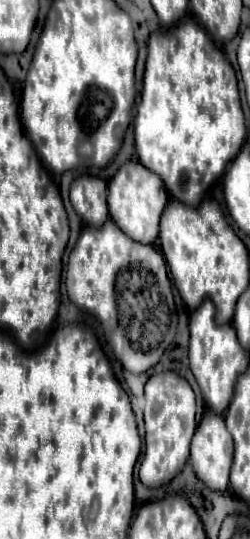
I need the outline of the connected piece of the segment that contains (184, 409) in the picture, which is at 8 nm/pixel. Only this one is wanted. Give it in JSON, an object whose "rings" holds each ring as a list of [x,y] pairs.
{"rings":[[[158,372],[152,374],[146,382],[146,406],[144,406],[144,422],[146,422],[146,450],[140,464],[140,480],[142,484],[156,488],[160,484],[170,482],[188,460],[190,440],[196,430],[196,402],[194,390],[186,378],[176,372]]]}

